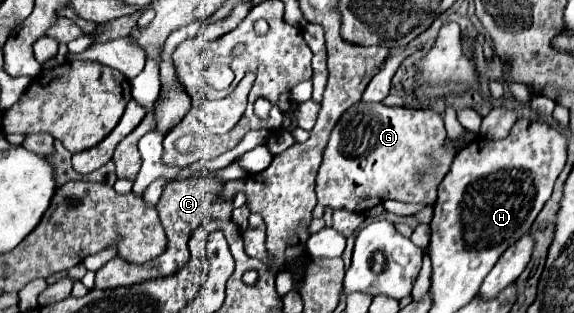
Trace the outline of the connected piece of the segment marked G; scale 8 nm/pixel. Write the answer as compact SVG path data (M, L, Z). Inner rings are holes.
M358 102L332 128L316 176L318 204L312 215L322 218L324 208L344 208L364 214L384 200L433 205L438 185L450 170L454 156L446 148L444 122L438 112ZM418 170L424 174L420 182L416 178Z

